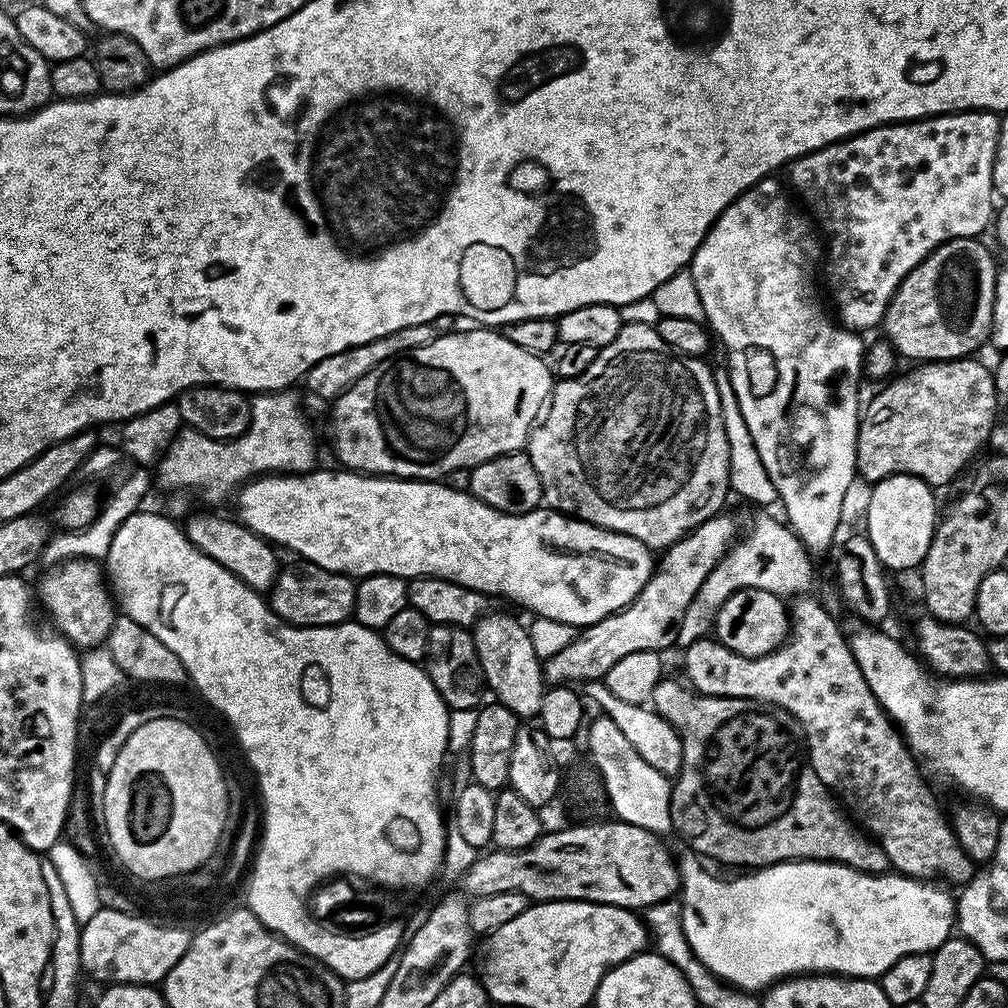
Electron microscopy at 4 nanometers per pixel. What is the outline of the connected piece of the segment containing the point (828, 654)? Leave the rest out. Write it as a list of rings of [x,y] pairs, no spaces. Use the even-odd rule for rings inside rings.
[[[801,594],[791,601],[788,639],[784,641],[783,646],[778,650],[774,650],[765,656],[759,656],[751,660],[742,654],[734,654],[734,650],[730,650],[725,644],[721,644],[720,641],[715,638],[701,638],[695,640],[689,648],[683,649],[682,652],[682,656],[684,656],[685,676],[683,679],[701,696],[729,696],[730,698],[761,700],[764,704],[773,704],[776,708],[781,708],[789,712],[793,721],[798,725],[799,731],[800,728],[804,731],[802,740],[806,745],[806,760],[810,765],[810,772],[812,768],[813,774],[816,775],[830,791],[837,792],[837,794],[832,794],[835,794],[838,797],[839,803],[859,821],[863,831],[870,834],[871,839],[882,846],[889,865],[891,865],[899,875],[911,876],[913,878],[940,878],[936,876],[945,876],[946,879],[953,880],[956,886],[963,885],[965,882],[971,880],[974,875],[974,869],[972,869],[974,868],[974,862],[962,850],[962,846],[956,843],[956,834],[953,831],[949,817],[947,815],[943,816],[943,814],[940,813],[940,808],[936,805],[936,800],[932,797],[931,790],[924,785],[924,780],[920,777],[920,772],[922,773],[921,765],[918,763],[916,757],[912,755],[900,729],[888,719],[887,712],[885,712],[884,707],[874,698],[874,694],[870,690],[866,678],[862,678],[862,670],[858,666],[858,662],[854,662],[854,654],[848,648],[845,633],[843,631],[840,633],[840,628],[836,625],[835,618],[832,617],[814,597],[815,595],[812,594]]]

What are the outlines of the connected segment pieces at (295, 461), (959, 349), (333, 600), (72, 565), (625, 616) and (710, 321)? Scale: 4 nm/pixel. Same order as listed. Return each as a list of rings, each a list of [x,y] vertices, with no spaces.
[[[295,391],[261,392],[251,397],[252,417],[250,426],[238,438],[233,440],[215,440],[206,438],[206,434],[198,434],[198,430],[181,427],[171,446],[165,450],[155,469],[156,480],[164,488],[172,490],[188,490],[205,492],[212,500],[220,500],[228,491],[239,489],[245,482],[265,474],[299,474],[313,471],[316,464],[316,436],[308,425],[308,416],[295,396]]]
[[[980,238],[971,240],[947,240],[939,244],[924,261],[898,286],[890,306],[886,310],[882,321],[882,329],[887,343],[896,349],[901,357],[911,362],[931,362],[934,360],[963,360],[971,357],[986,344],[992,325],[992,311],[994,310],[994,286],[998,264],[992,261],[985,241]]]
[[[295,563],[289,568],[288,565],[281,567],[270,590],[270,603],[275,612],[288,624],[296,624],[300,628],[317,628],[351,621],[357,581],[351,576],[331,572],[317,564]]]
[[[73,558],[63,564],[53,564],[47,571],[40,585],[35,585],[34,592],[39,607],[41,604],[52,619],[51,627],[77,649],[101,647],[118,615],[117,605],[106,583],[105,569],[95,559]]]
[[[717,514],[698,525],[659,557],[658,567],[653,571],[646,586],[621,612],[610,614],[598,622],[581,627],[575,638],[563,650],[558,650],[548,660],[543,661],[545,681],[552,686],[564,686],[569,682],[588,680],[603,681],[604,675],[626,654],[635,652],[663,653],[664,648],[672,648],[680,629],[686,606],[700,592],[702,582],[718,566],[728,549],[737,539],[736,520],[732,516]]]
[[[776,178],[762,179],[754,187],[743,192],[734,202],[730,202],[730,206],[726,206],[726,210],[722,210],[722,214],[714,222],[714,226],[708,231],[696,253],[692,255],[690,271],[694,278],[694,286],[698,286],[698,294],[702,298],[707,327],[715,335],[716,332],[720,335],[720,340],[724,343],[725,350],[728,351],[726,367],[732,379],[734,394],[738,394],[738,406],[742,406],[742,418],[746,418],[746,426],[750,426],[750,438],[754,438],[754,446],[758,446],[758,454],[762,457],[762,466],[766,466],[766,474],[770,474],[770,482],[774,482],[774,490],[779,503],[781,505],[784,503],[784,512],[788,515],[786,523],[796,533],[797,538],[800,539],[809,553],[817,554],[816,552],[824,552],[828,547],[830,547],[829,549],[833,547],[834,541],[837,539],[836,527],[839,526],[840,515],[844,512],[844,495],[851,490],[852,479],[855,481],[858,476],[856,470],[856,435],[860,429],[860,417],[862,415],[862,399],[860,400],[859,392],[866,344],[865,341],[860,341],[863,339],[851,328],[844,327],[831,315],[828,317],[824,313],[824,308],[820,305],[820,296],[816,293],[816,284],[812,281],[812,267],[815,264],[817,267],[818,261],[821,259],[822,244],[814,231],[813,221],[803,211],[800,213],[784,197],[785,185],[781,184],[776,181]]]

